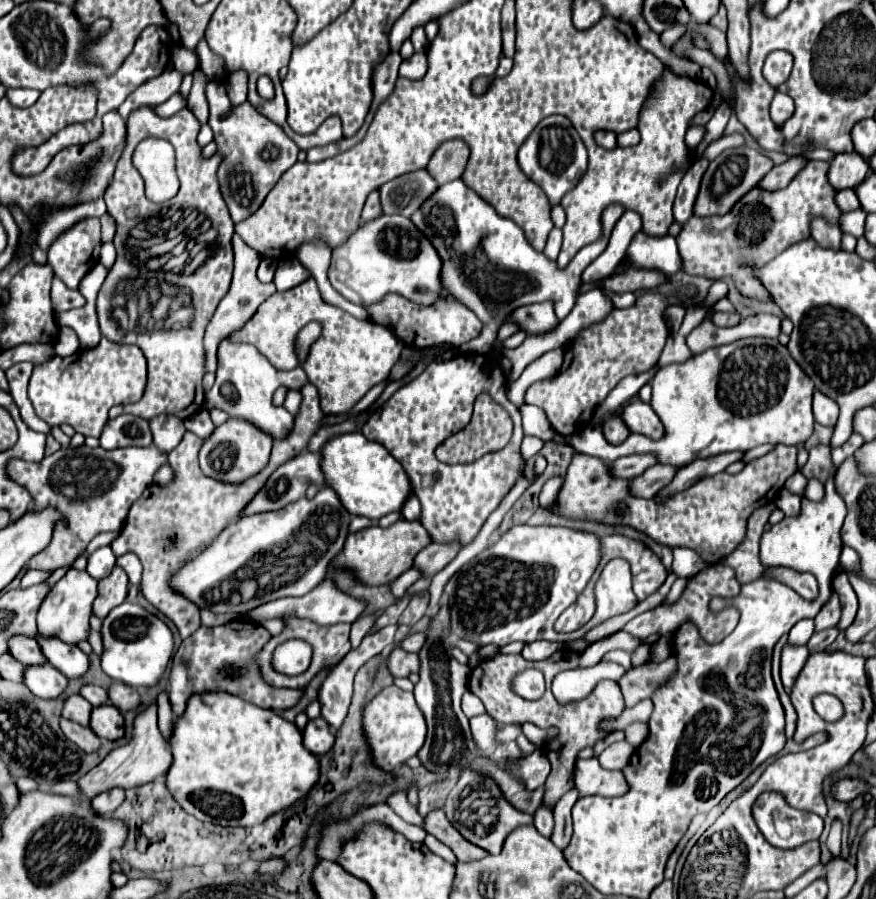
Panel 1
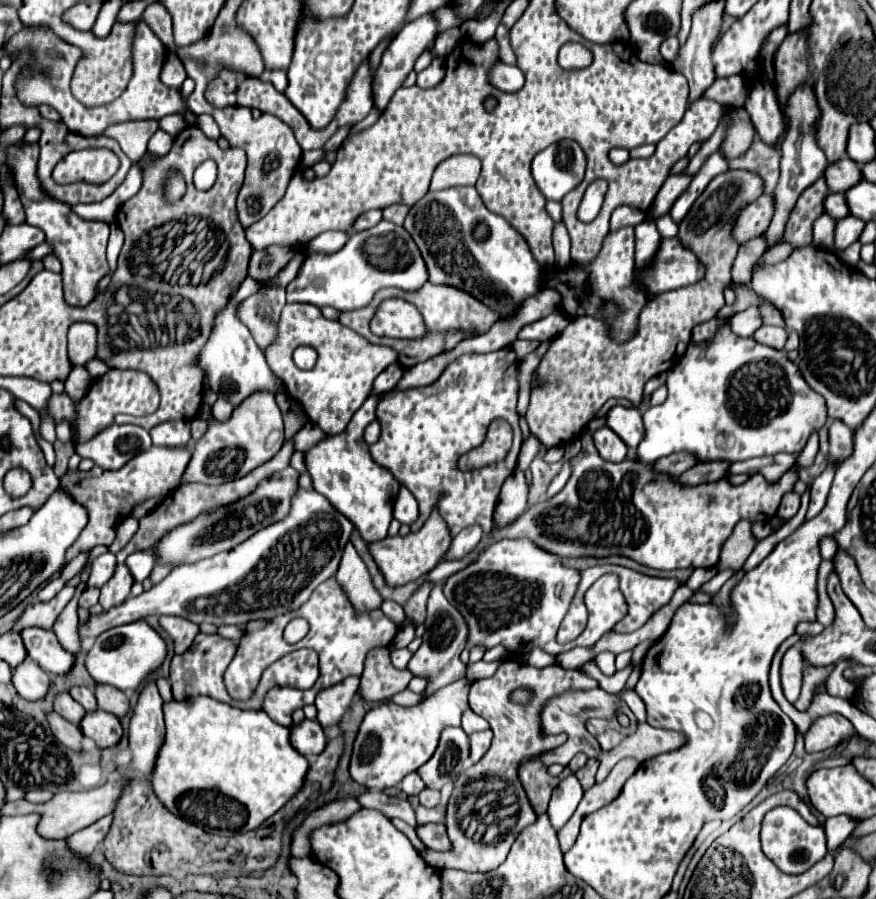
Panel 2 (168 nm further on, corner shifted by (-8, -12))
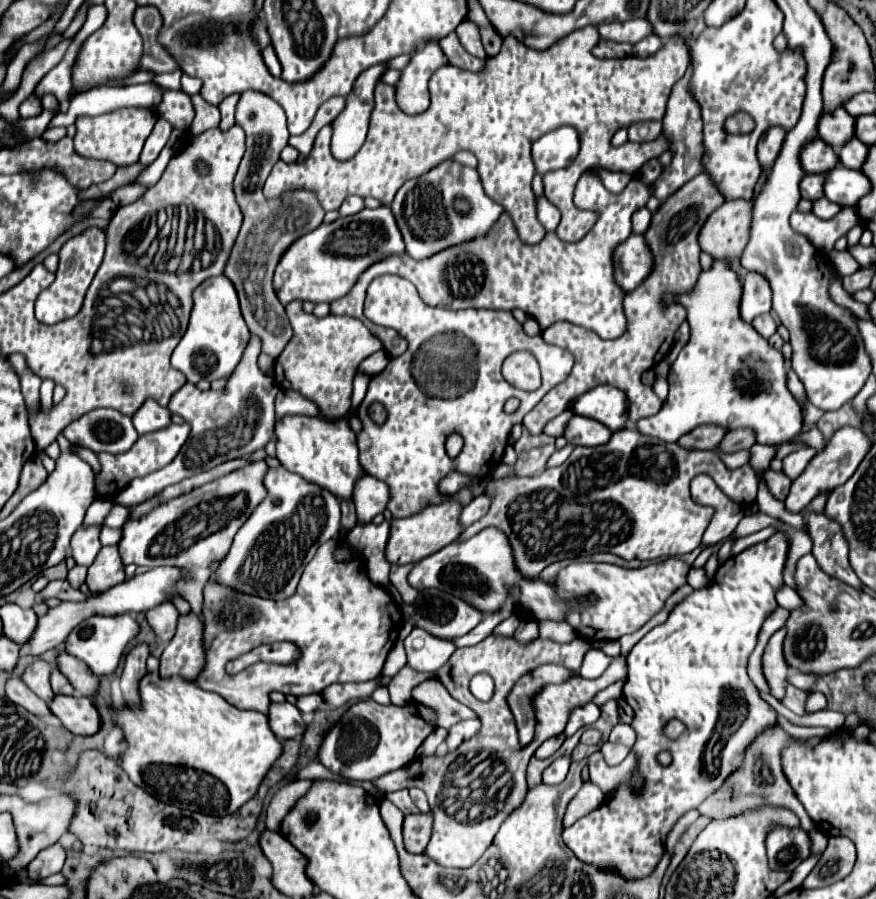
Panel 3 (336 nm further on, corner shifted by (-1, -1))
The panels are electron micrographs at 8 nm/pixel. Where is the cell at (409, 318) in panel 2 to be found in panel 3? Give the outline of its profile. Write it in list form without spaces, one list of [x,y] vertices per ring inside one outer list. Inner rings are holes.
[[[379,276],[369,284],[365,298],[365,316],[379,326],[397,330],[403,338],[407,338],[409,348],[403,356],[391,358],[387,368],[371,378],[365,400],[357,408],[357,416],[363,422],[363,430],[357,434],[361,466],[369,476],[389,484],[393,498],[389,500],[387,508],[391,510],[393,518],[413,516],[419,510],[431,504],[441,504],[445,500],[457,500],[461,506],[467,506],[473,500],[471,488],[465,486],[455,494],[443,494],[439,490],[441,480],[453,470],[471,478],[489,476],[491,470],[503,458],[511,428],[517,422],[521,422],[523,416],[553,386],[557,386],[571,374],[573,356],[563,348],[545,344],[541,336],[529,338],[511,312],[473,310],[473,308],[445,310],[445,308],[425,306],[415,286],[401,276]],[[449,332],[469,338],[473,348],[477,350],[477,380],[465,394],[457,398],[429,398],[415,382],[411,372],[411,362],[415,352],[429,338]],[[517,350],[531,352],[539,362],[543,384],[535,392],[519,390],[501,376],[503,360]],[[509,398],[519,398],[521,402],[513,414],[507,414],[503,410]],[[375,402],[383,404],[383,408],[387,410],[387,420],[383,424],[373,422],[367,414],[369,406]],[[451,434],[459,434],[465,440],[463,450],[455,458],[447,456],[445,450],[445,442]]]

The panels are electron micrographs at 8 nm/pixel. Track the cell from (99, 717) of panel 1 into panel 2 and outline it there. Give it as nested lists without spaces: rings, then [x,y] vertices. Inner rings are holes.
[[[92,711],[92,713],[86,713],[80,721],[80,731],[94,739],[94,743],[100,747],[100,749],[106,749],[106,747],[112,747],[120,741],[122,737],[122,727],[120,727],[120,721],[116,715],[112,713],[106,713],[106,711]]]

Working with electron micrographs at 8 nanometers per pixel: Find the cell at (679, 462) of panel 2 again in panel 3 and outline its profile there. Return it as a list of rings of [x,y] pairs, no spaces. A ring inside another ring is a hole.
[[[697,426],[695,430],[691,430],[689,434],[681,436],[677,440],[677,444],[685,450],[713,450],[721,438],[725,436],[727,430],[719,428],[719,426]]]

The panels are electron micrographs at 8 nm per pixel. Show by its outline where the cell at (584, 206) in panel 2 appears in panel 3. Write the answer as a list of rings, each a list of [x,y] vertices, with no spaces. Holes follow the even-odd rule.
[[[587,170],[577,182],[573,202],[579,210],[597,210],[599,220],[583,240],[569,244],[559,240],[557,234],[545,234],[539,244],[527,246],[519,240],[511,218],[503,214],[487,238],[449,248],[419,262],[405,254],[373,264],[361,274],[347,296],[331,302],[331,314],[345,314],[361,320],[371,330],[371,334],[383,342],[383,348],[391,358],[401,356],[407,350],[405,338],[401,338],[393,328],[381,328],[373,324],[363,313],[369,282],[383,274],[395,274],[413,282],[419,296],[429,306],[491,310],[521,308],[539,322],[541,330],[557,320],[567,320],[597,332],[603,340],[619,338],[625,332],[623,298],[627,292],[621,290],[613,278],[613,250],[629,238],[631,216],[635,210],[645,206],[647,200],[649,186],[645,182],[633,178],[627,188],[615,196],[605,190],[603,182],[593,170]]]

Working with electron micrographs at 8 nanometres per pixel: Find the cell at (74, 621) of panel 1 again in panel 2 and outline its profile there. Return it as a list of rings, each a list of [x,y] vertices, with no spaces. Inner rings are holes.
[[[86,587],[84,591],[82,591],[82,595],[80,595],[80,599],[78,599],[78,603],[80,603],[80,607],[84,607],[84,609],[88,609],[88,607],[92,607],[94,603],[98,603],[98,589],[96,587]]]

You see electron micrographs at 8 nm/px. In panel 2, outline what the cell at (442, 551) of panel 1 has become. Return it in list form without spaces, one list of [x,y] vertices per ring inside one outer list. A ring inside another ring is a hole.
[[[472,525],[472,527],[460,531],[460,533],[454,537],[452,547],[450,547],[450,551],[446,553],[444,559],[460,559],[460,557],[464,557],[466,553],[472,551],[472,547],[478,545],[478,541],[482,539],[482,535],[484,535],[484,533],[480,531],[478,525]]]

